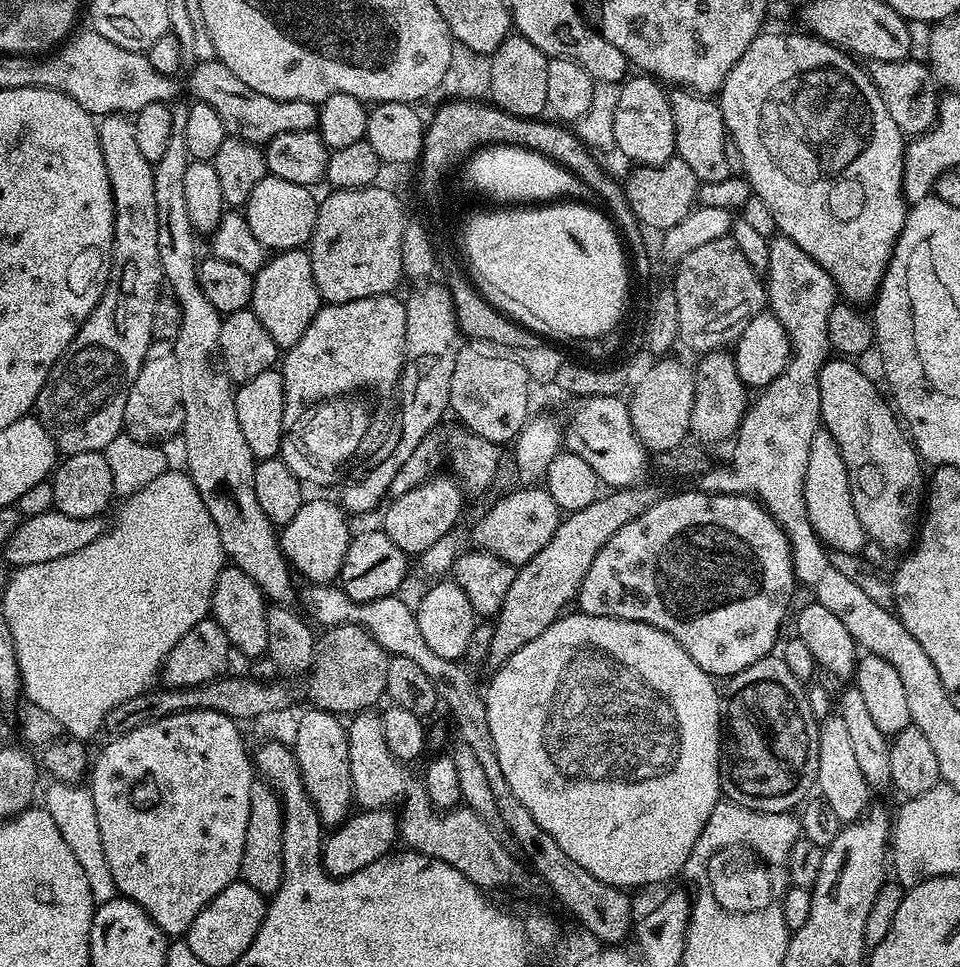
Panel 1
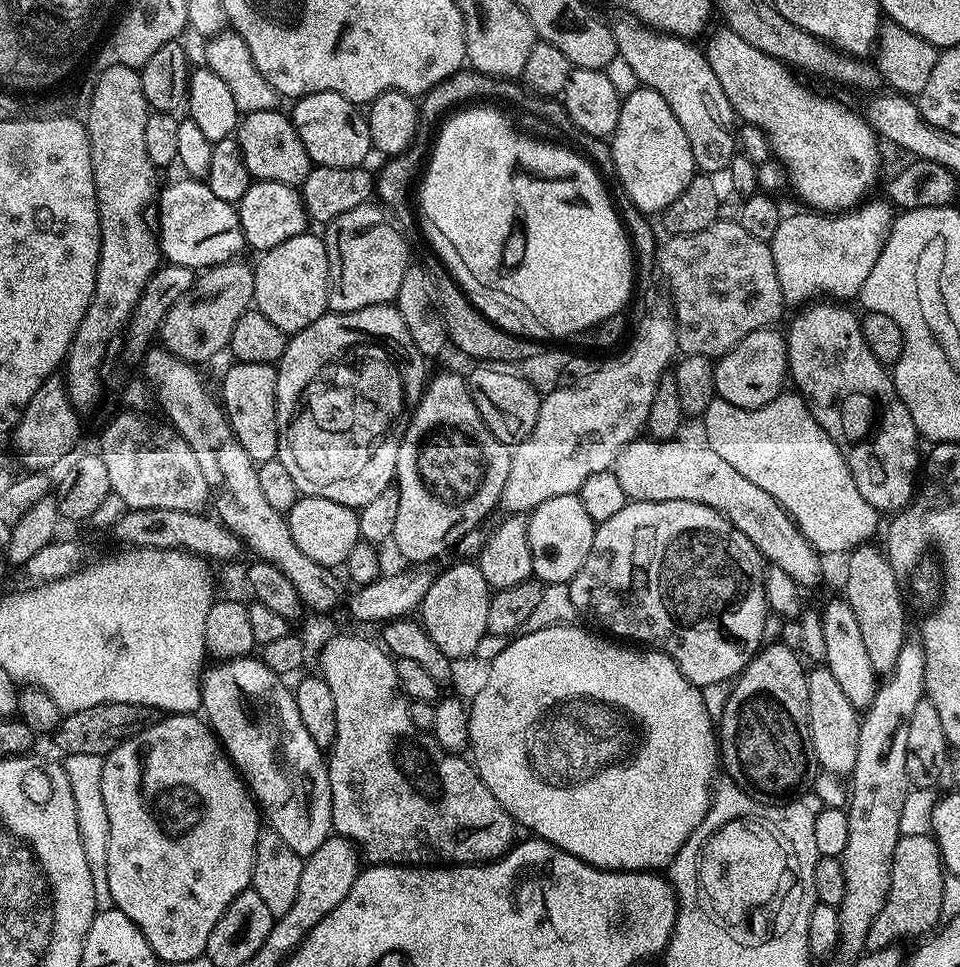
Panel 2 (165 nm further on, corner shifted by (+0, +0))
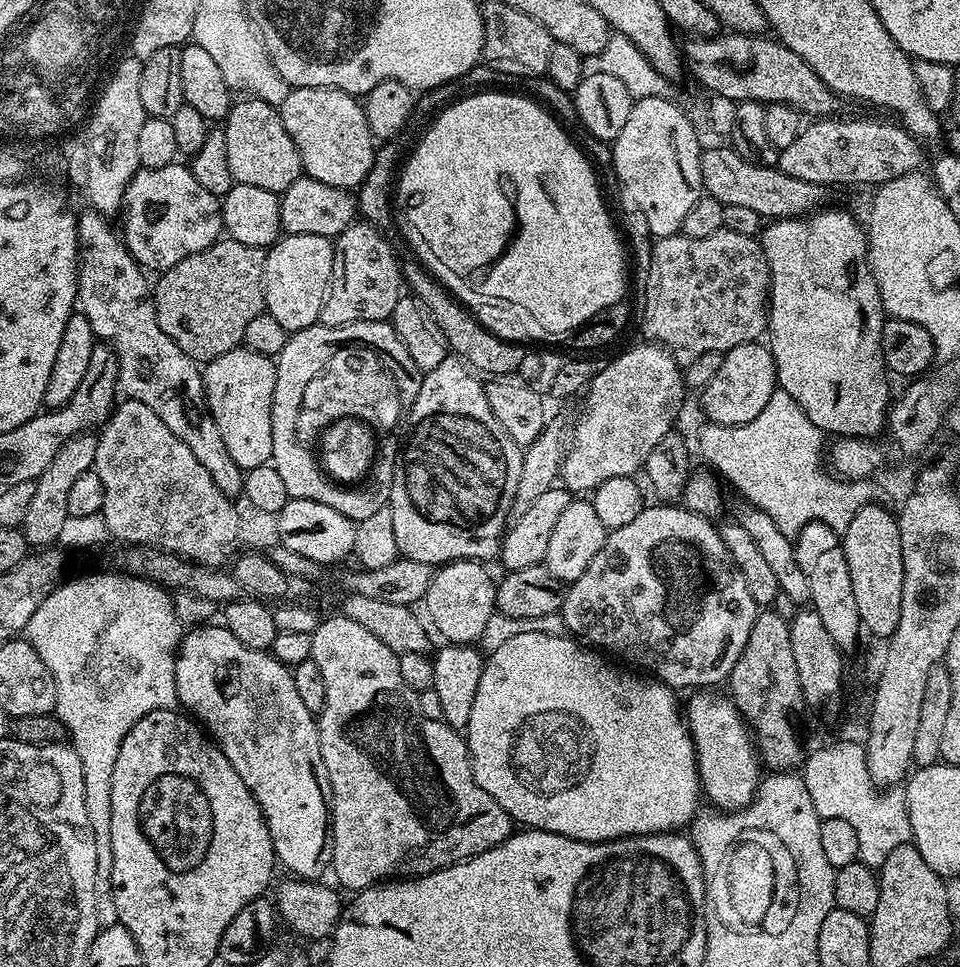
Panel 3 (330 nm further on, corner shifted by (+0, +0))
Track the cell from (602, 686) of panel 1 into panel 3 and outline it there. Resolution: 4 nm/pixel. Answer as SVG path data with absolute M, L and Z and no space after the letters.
M514 634L499 641L495 647L492 653L487 653L484 662L482 678L478 682L478 694L474 694L474 707L470 709L466 739L468 753L472 755L472 773L478 786L482 786L482 790L486 790L486 794L490 794L490 798L494 798L494 802L498 802L498 806L502 806L502 810L506 810L506 814L510 814L517 825L537 832L562 834L566 838L582 842L602 842L620 840L623 836L653 836L655 832L676 832L683 829L680 828L683 824L688 826L693 823L698 812L696 803L702 800L702 785L700 772L696 769L696 747L688 734L681 701L680 704L676 701L677 693L673 689L655 678L631 676L628 672L611 668L603 660L603 655L597 654L591 647L577 642L568 634Z

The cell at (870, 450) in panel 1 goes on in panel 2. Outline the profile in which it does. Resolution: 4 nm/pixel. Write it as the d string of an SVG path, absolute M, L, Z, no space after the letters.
M836 304L813 305L805 309L798 320L786 328L788 342L788 371L795 391L806 402L810 414L826 430L826 434L837 444L852 471L854 485L862 498L876 508L880 514L895 514L912 503L918 487L918 469L922 464L922 452L916 449L918 433L910 410L902 402L892 381L892 373L870 354L866 338L862 338L860 316L852 313L848 306Z

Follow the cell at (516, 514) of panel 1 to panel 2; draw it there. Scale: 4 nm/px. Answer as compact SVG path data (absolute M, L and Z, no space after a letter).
M562 494L561 497L547 498L537 508L527 513L528 546L532 555L532 571L541 585L567 584L578 574L590 546L594 542L596 521L586 514L579 495Z

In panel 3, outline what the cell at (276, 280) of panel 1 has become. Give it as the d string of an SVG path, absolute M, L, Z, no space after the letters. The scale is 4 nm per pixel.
M284 234L264 257L264 306L289 334L317 323L336 267L336 249L327 236Z

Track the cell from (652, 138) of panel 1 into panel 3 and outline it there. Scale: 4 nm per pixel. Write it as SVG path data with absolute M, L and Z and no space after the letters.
M651 96L635 101L630 110L630 118L626 118L626 126L622 126L622 134L618 134L618 138L610 144L612 168L616 171L625 194L644 215L644 224L649 228L647 231L656 238L677 235L684 227L686 214L690 214L700 197L705 195L700 165L702 143L696 137L696 128L692 125L691 118L674 101L666 96Z

